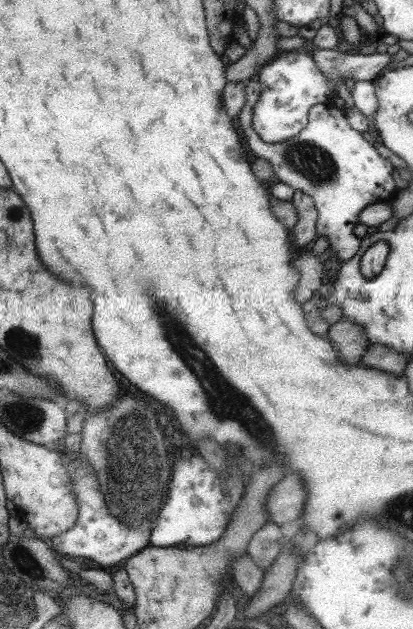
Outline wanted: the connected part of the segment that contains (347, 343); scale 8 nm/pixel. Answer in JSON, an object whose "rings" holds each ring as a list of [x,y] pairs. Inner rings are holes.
{"rings":[[[340,319],[337,323],[329,325],[326,336],[332,343],[332,347],[336,349],[336,357],[343,365],[360,364],[369,345],[364,329]]]}

